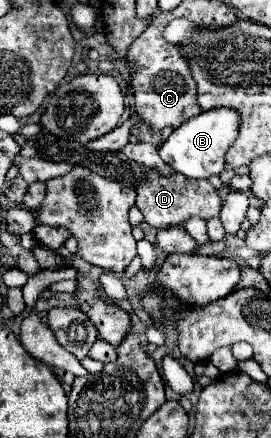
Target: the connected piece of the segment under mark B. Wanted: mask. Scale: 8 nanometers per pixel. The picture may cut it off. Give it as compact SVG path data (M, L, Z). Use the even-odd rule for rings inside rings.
M215 108L201 112L181 124L159 148L159 156L175 170L187 178L211 178L223 172L225 152L231 148L239 132L239 112L231 108Z

